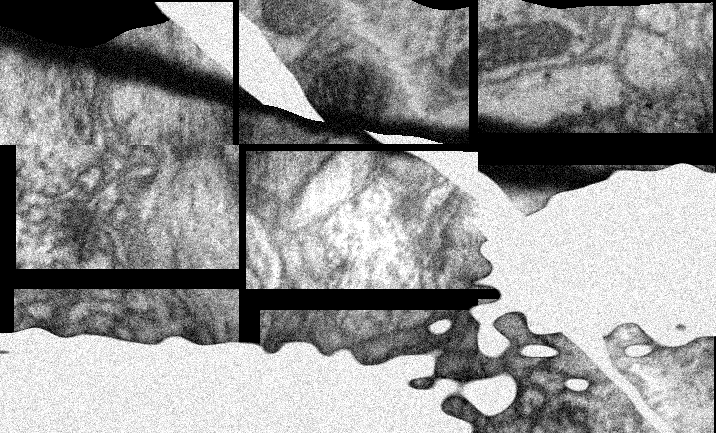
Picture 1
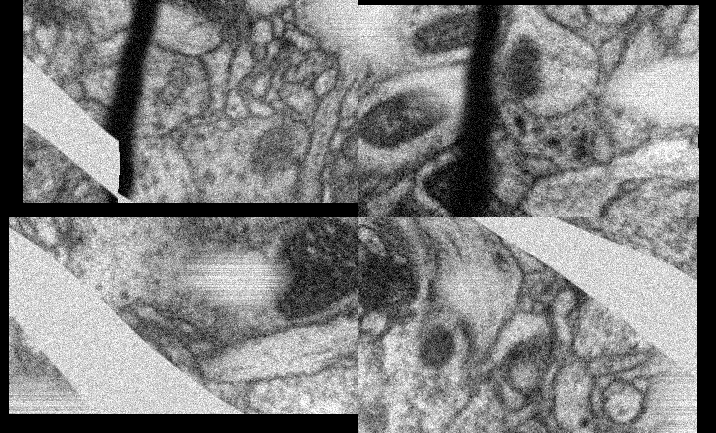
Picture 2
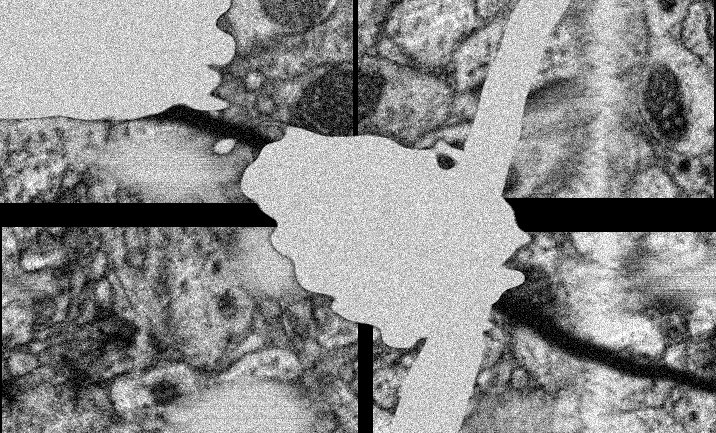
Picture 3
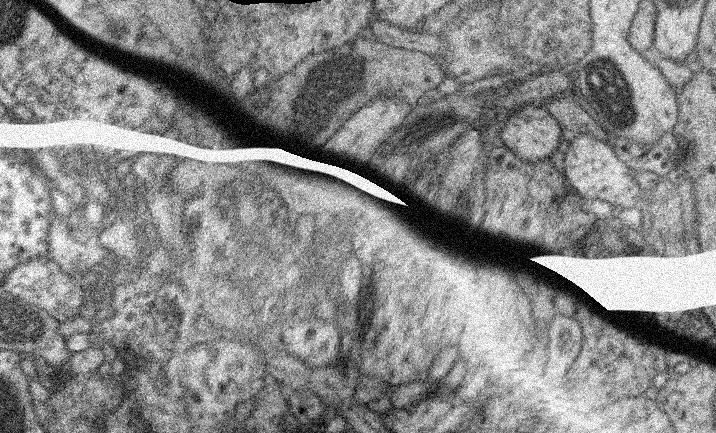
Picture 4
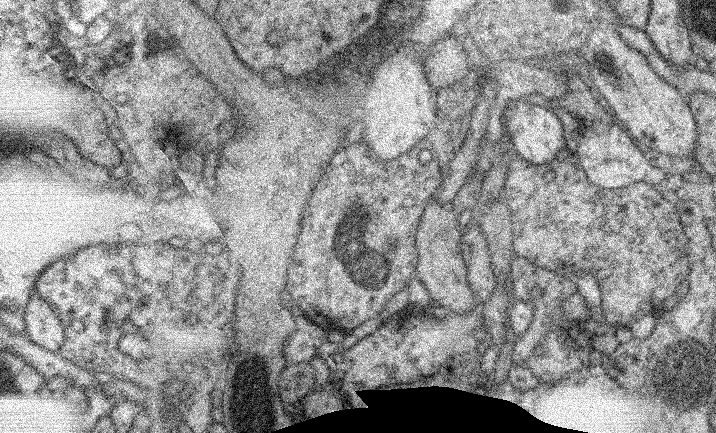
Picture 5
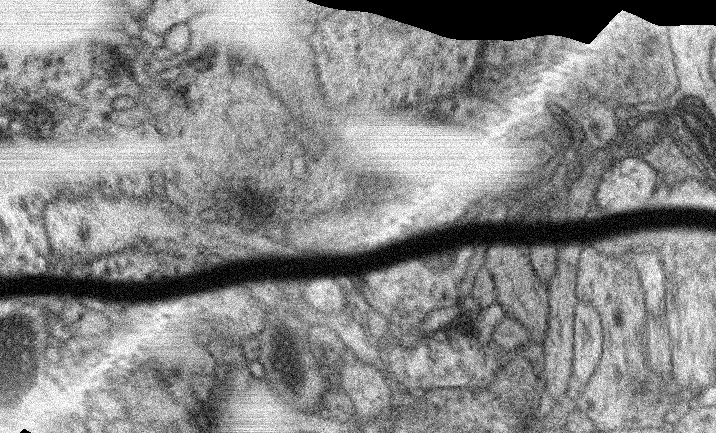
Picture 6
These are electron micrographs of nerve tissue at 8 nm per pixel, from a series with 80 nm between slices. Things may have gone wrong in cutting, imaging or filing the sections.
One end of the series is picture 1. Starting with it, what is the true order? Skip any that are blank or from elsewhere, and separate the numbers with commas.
1, 2, 3, 4, 6, 5

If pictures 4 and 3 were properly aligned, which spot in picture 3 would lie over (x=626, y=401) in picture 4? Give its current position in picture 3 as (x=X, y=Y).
(x=646, y=410)

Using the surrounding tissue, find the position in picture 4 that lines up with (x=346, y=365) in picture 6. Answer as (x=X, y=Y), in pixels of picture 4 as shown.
(x=330, y=427)

